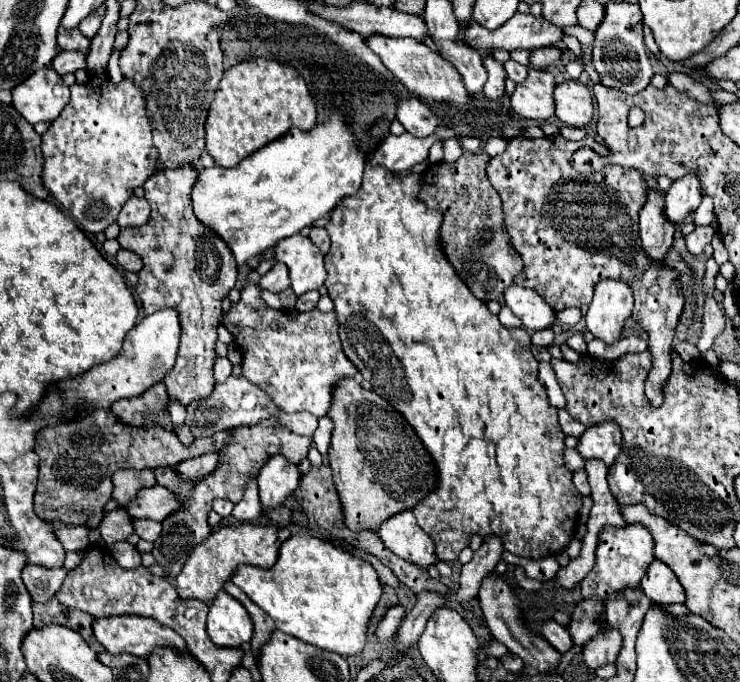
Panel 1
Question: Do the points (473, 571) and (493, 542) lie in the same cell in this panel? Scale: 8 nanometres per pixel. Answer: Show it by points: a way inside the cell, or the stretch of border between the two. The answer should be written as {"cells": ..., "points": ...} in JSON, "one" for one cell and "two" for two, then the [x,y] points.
{"cells":"one","points":[[488,562]]}

